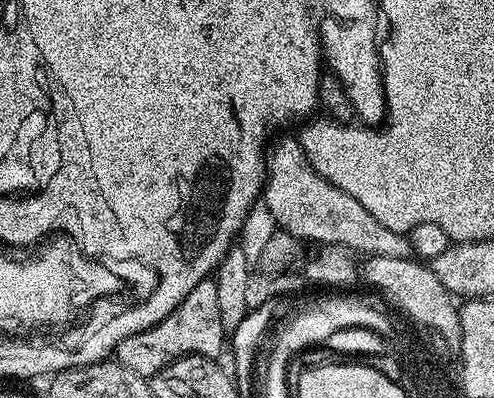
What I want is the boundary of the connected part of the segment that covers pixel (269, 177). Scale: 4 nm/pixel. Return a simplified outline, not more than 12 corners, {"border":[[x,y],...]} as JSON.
{"border":[[298,137],[265,158],[280,231],[361,256],[412,257],[408,235],[322,178]]}

